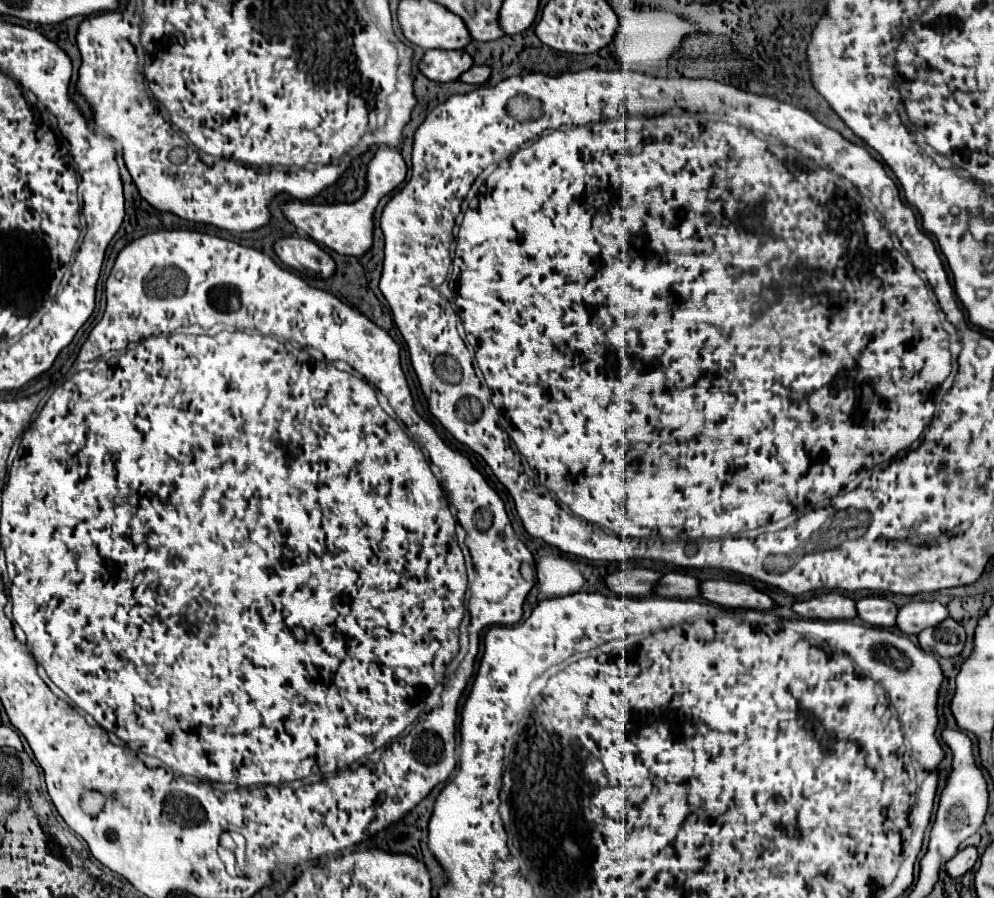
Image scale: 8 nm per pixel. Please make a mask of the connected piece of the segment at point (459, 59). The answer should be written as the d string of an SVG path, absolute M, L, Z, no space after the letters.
M430 49L426 51L420 69L432 81L456 81L464 71L474 65L474 59L464 51L446 51L446 49Z

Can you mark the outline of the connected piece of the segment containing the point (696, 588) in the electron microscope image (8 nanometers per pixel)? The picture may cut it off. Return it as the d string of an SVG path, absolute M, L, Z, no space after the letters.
M668 573L660 579L660 585L656 585L654 595L676 597L676 599L694 599L700 595L700 581L692 575Z

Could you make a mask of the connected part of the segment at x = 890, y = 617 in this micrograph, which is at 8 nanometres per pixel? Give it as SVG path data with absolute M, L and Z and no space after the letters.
M866 597L860 599L856 603L858 609L858 617L868 623L868 625L876 625L876 627L896 627L896 615L898 615L898 607L884 599L884 597Z

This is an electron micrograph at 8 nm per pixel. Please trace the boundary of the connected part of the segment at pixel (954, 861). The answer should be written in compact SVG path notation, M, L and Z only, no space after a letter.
M968 845L946 863L946 871L950 877L960 877L974 867L976 859L978 859L978 849L974 845Z

